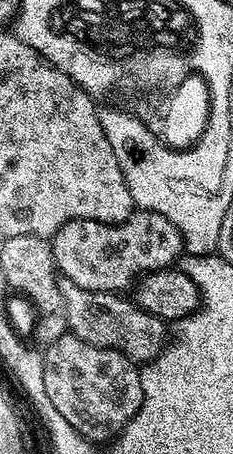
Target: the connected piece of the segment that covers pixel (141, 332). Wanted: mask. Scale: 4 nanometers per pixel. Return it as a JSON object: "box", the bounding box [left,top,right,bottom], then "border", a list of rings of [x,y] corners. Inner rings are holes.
{"box":[57,277,166,364],"border":[[[58,277],[57,287],[61,293],[68,333],[79,336],[79,340],[87,340],[87,344],[95,344],[99,348],[123,352],[138,364],[152,362],[166,349],[165,319],[151,316],[128,297],[120,293],[91,292],[87,288],[79,288],[79,284],[63,277]]]}

